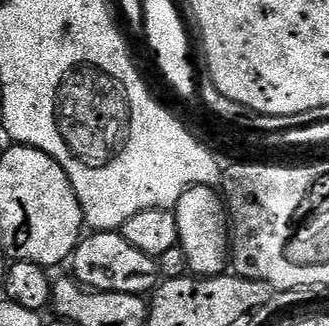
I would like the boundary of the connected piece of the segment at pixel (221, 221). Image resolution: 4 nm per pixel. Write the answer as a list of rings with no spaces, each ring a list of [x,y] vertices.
[[[191,186],[173,209],[177,216],[178,246],[185,252],[188,271],[204,278],[224,273],[229,266],[229,219],[222,197],[210,186]]]

